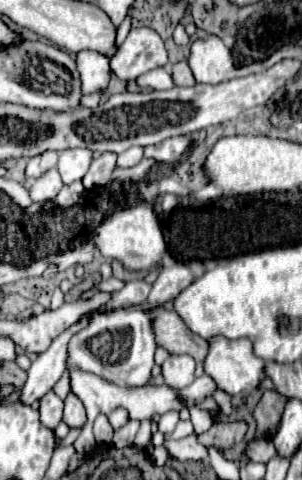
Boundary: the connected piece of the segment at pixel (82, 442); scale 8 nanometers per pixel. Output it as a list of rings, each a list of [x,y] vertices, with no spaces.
[[[72,368],[72,370],[70,370],[70,386],[72,386],[72,392],[74,392],[74,394],[82,400],[82,404],[86,406],[87,422],[73,444],[77,452],[85,455],[91,453],[97,447],[92,427],[94,418],[96,418],[98,414],[110,414],[110,412],[116,410],[116,408],[126,408],[126,410],[130,412],[130,418],[132,418],[132,420],[150,420],[154,414],[160,414],[160,416],[162,416],[162,414],[166,414],[166,412],[170,412],[170,410],[180,412],[182,408],[190,408],[190,406],[194,406],[194,404],[202,402],[204,398],[214,396],[214,392],[218,390],[216,382],[214,382],[208,374],[202,374],[202,376],[194,378],[194,382],[192,382],[188,388],[182,388],[182,390],[168,388],[168,384],[156,386],[154,382],[144,384],[144,388],[116,388],[116,384],[108,384],[106,380],[94,376],[94,374],[90,374],[90,372],[82,372],[82,370],[78,370],[78,368]]]

